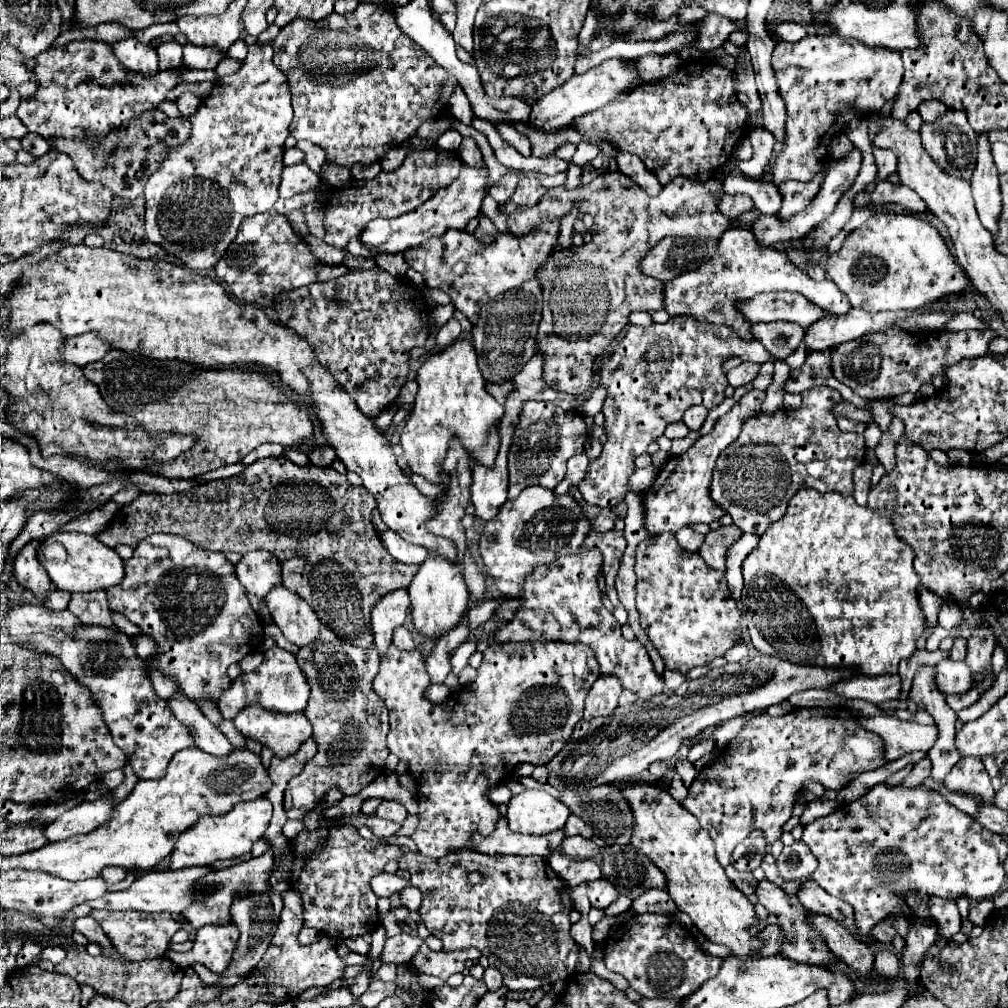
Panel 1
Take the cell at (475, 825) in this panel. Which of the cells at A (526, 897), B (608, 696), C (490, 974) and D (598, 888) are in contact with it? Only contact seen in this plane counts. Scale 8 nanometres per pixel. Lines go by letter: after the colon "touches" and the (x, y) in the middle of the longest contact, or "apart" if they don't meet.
A: touches (438, 857)
B: touches (587, 696)
C: apart
D: apart

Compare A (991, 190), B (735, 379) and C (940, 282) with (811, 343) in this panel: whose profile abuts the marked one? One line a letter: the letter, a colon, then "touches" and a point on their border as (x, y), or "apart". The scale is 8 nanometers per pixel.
A: apart
B: apart
C: touches (882, 310)

